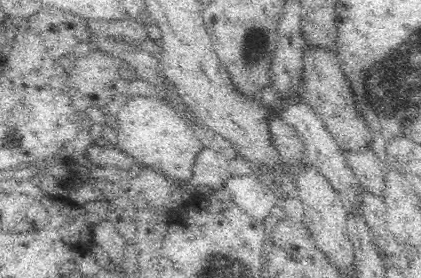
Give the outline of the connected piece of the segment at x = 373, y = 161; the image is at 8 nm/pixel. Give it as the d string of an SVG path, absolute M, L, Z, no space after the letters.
M366 148L360 149L356 153L342 150L342 155L346 158L347 166L354 172L356 179L365 186L365 190L374 195L382 195L386 175L382 170L378 155Z

